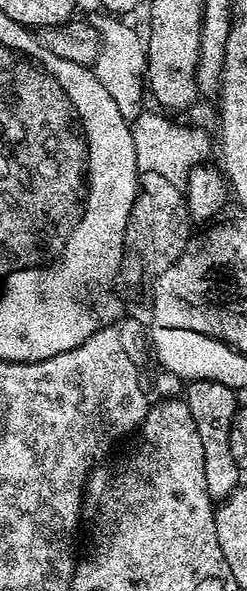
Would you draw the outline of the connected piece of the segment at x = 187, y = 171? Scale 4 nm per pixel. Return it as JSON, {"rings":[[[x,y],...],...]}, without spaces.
{"rings":[[[141,113],[130,123],[133,152],[142,172],[157,172],[174,186],[182,187],[196,166],[206,163],[211,154],[211,138],[199,126],[178,126],[164,113]]]}

